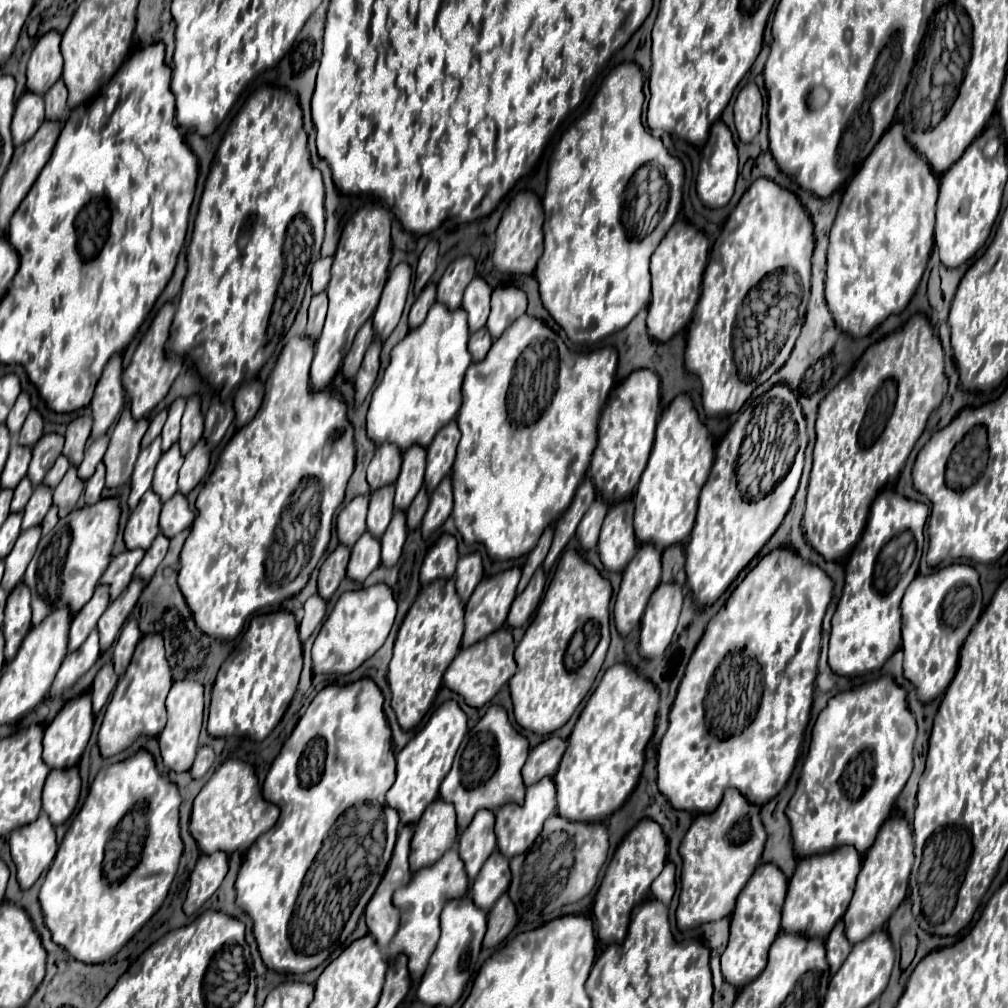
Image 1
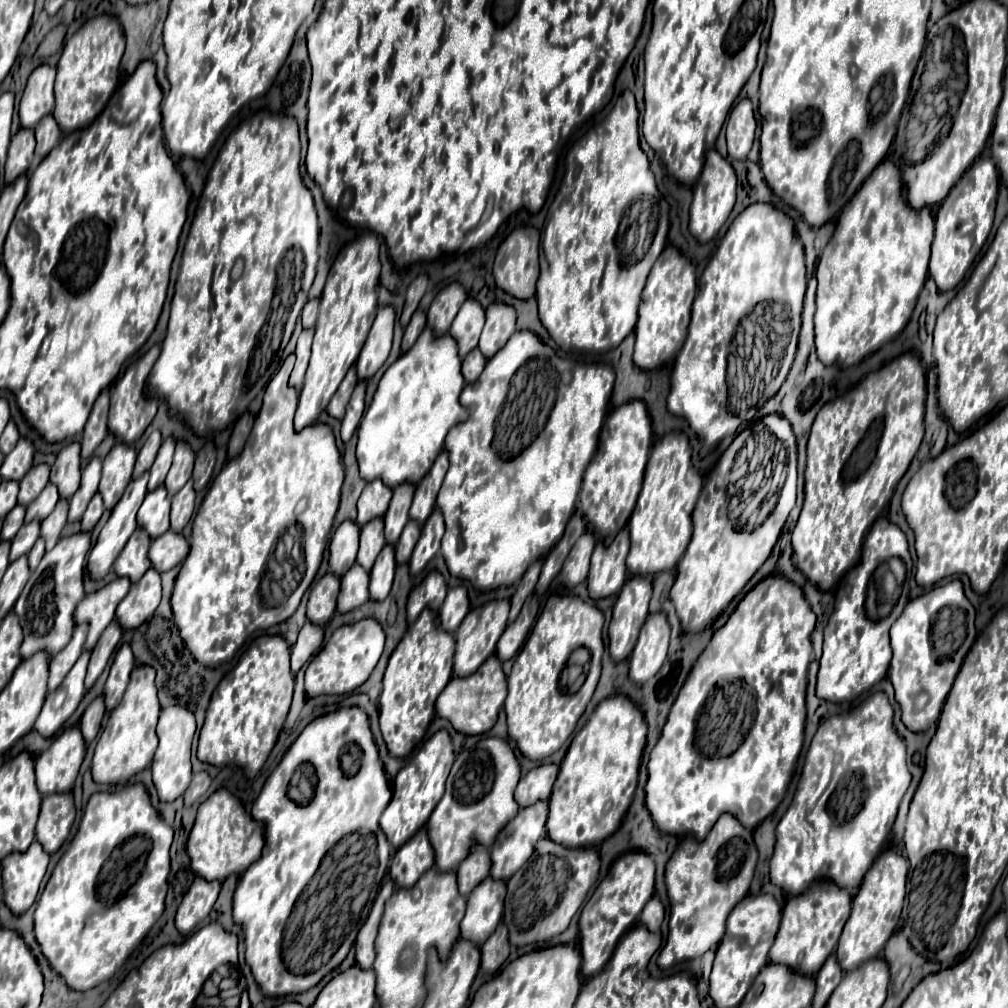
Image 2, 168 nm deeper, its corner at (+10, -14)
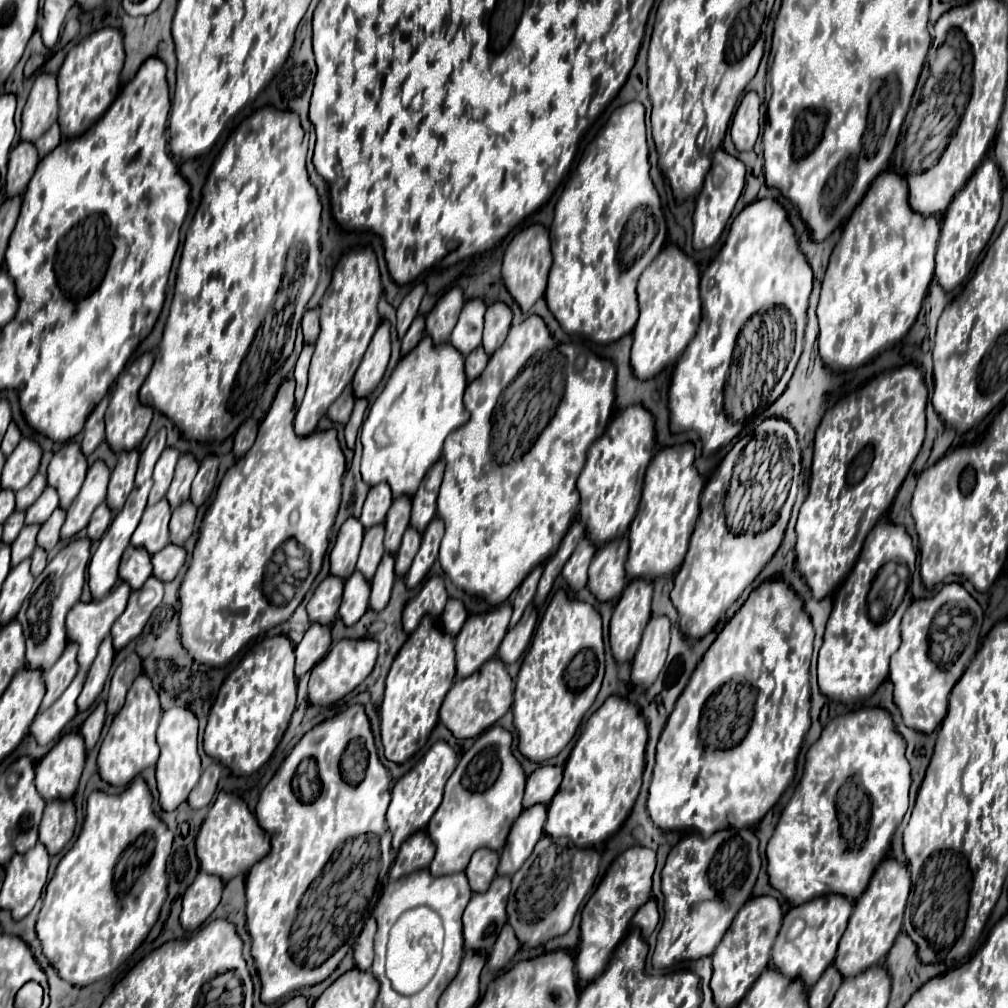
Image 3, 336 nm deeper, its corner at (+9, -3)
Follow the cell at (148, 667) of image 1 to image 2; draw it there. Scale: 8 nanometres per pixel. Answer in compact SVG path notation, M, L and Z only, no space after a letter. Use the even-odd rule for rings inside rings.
M137 666L131 672L131 682L121 704L109 714L109 724L97 742L91 766L91 774L97 784L127 784L131 776L151 766L153 752L157 748L155 726L159 710L161 708L155 688L155 670L151 666Z

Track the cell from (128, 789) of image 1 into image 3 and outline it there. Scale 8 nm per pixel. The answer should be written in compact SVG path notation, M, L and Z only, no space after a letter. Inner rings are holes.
M134 779L120 795L108 795L104 791L90 793L82 831L80 831L76 843L72 845L72 849L60 859L56 873L46 887L42 909L40 909L40 915L36 921L36 933L42 943L42 951L48 957L50 965L54 965L54 969L58 969L58 973L64 981L84 987L84 985L90 985L94 981L108 977L146 939L146 935L152 929L152 925L156 923L160 907L166 899L166 883L168 883L166 861L168 861L168 855L171 855L172 837L174 835L170 833L166 823L152 811L152 793L144 779ZM122 825L124 825L124 829L122 829ZM154 839L156 839L156 847L154 847ZM118 845L122 845L122 847L118 847ZM120 857L126 857L124 869L116 867L122 861ZM144 865L146 865L146 869L144 869ZM142 869L144 869L144 873L140 875ZM136 877L140 877L140 879L136 879ZM132 879L136 879L136 881L132 883ZM112 881L120 889L124 889L126 883L132 887L126 889L124 895L118 895Z

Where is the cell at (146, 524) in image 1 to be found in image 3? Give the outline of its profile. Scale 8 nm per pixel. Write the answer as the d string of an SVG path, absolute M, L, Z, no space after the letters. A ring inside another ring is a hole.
M128 545L120 559L120 579L126 581L132 589L140 589L150 575L152 575L152 563L146 549Z

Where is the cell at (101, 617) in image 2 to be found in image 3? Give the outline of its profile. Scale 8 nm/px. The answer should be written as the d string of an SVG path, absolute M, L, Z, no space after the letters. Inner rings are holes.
M124 581L120 585L116 585L104 599L100 601L88 601L88 603L82 603L78 601L68 617L66 617L66 627L68 627L68 639L70 641L76 641L80 645L80 651L78 651L78 663L80 663L80 669L88 671L90 663L94 661L96 657L96 651L98 651L98 645L102 643L102 639L110 633L110 627L112 623L118 619L118 615L126 609L126 601L128 601L128 595L130 595L130 585L126 585Z

